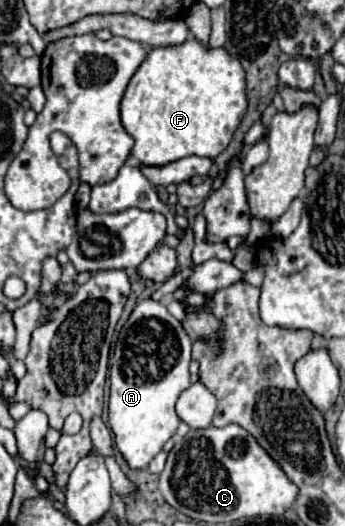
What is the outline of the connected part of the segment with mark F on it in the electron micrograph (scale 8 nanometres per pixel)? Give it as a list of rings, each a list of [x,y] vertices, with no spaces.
[[[193,39],[185,41],[185,45],[179,47],[151,49],[149,57],[141,63],[135,77],[131,77],[121,101],[121,123],[125,131],[135,139],[131,155],[139,159],[141,165],[151,167],[163,167],[187,155],[211,155],[211,159],[215,159],[233,141],[233,135],[245,115],[247,97],[241,63],[225,49],[205,49]]]

